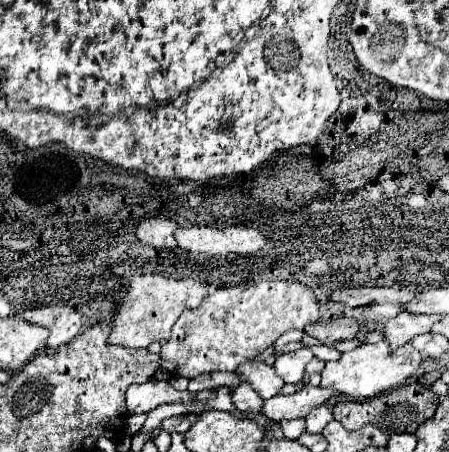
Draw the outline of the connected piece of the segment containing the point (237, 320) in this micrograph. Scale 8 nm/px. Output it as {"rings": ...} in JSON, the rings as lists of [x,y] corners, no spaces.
{"rings":[[[263,280],[257,284],[219,288],[189,316],[179,318],[171,330],[171,338],[161,342],[161,368],[173,376],[183,376],[189,380],[213,370],[235,372],[243,360],[259,356],[283,332],[303,328],[307,322],[317,320],[319,300],[311,288],[297,280]]]}

